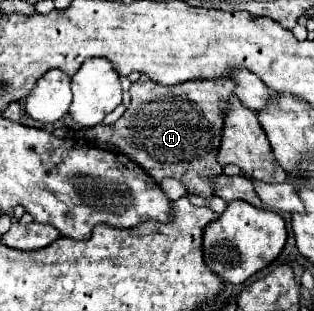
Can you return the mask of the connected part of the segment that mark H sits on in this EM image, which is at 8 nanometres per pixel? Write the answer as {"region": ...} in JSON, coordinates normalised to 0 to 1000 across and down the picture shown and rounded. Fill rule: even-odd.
{"region":[[[449,241],[449,254],[417,273],[411,299],[417,299],[417,338],[366,402],[309,402],[290,415],[252,415],[245,441],[290,447],[290,453],[309,447],[334,460],[341,479],[385,486],[392,498],[443,524],[500,588],[513,588],[525,569],[557,569],[589,588],[602,621],[653,633],[653,640],[672,633],[678,614],[672,614],[666,576],[678,563],[710,556],[704,531],[691,524],[691,486],[704,460],[717,338],[723,338],[723,318],[748,299],[748,260],[736,248],[697,248],[697,254],[627,254],[627,260],[525,280],[481,260],[468,241]]]}

